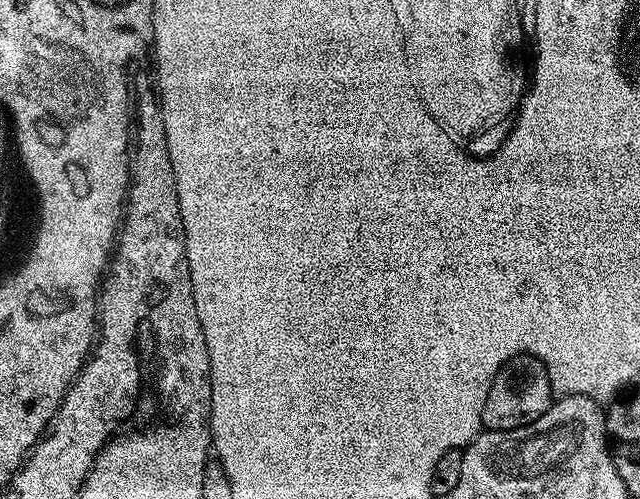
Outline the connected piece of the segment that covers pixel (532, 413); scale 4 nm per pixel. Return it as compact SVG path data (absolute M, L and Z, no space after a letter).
M519 355L502 364L499 374L495 374L491 390L487 390L487 402L483 402L482 429L486 432L510 432L536 425L554 399L555 393L543 362L533 356Z

